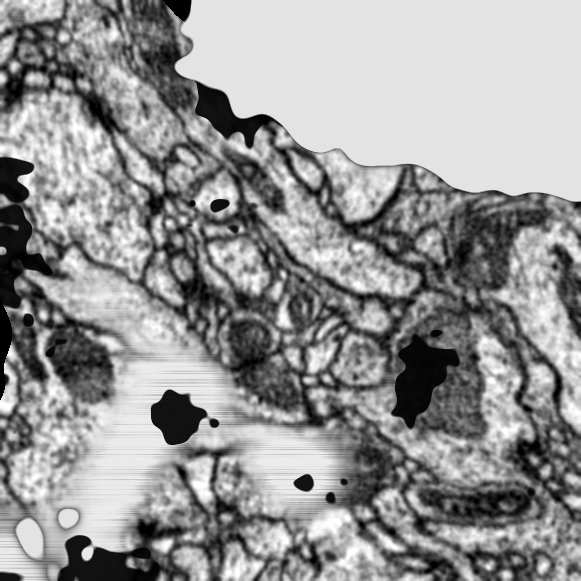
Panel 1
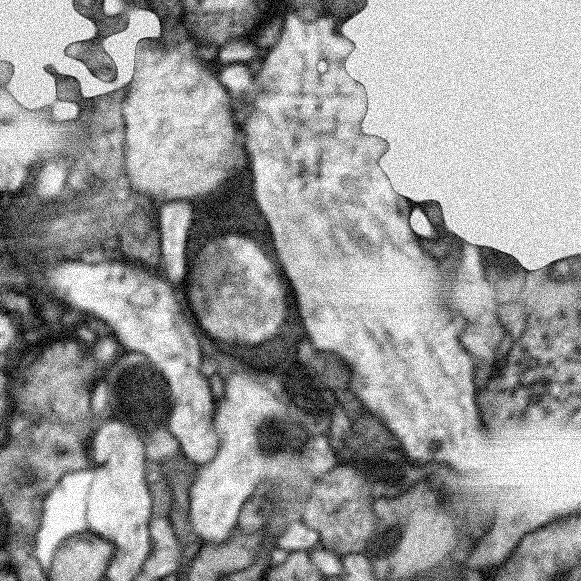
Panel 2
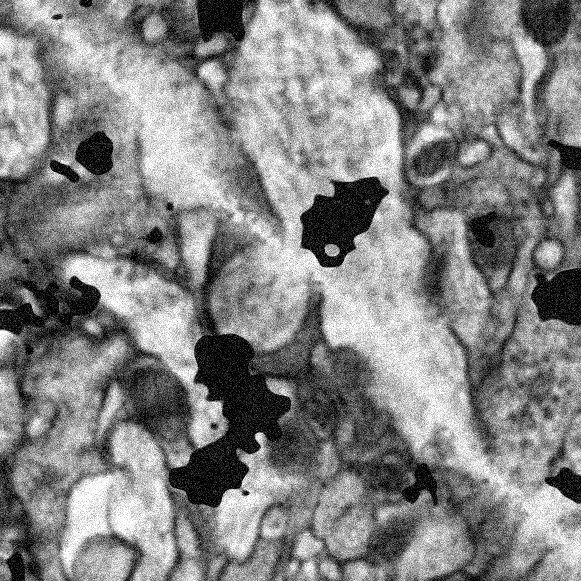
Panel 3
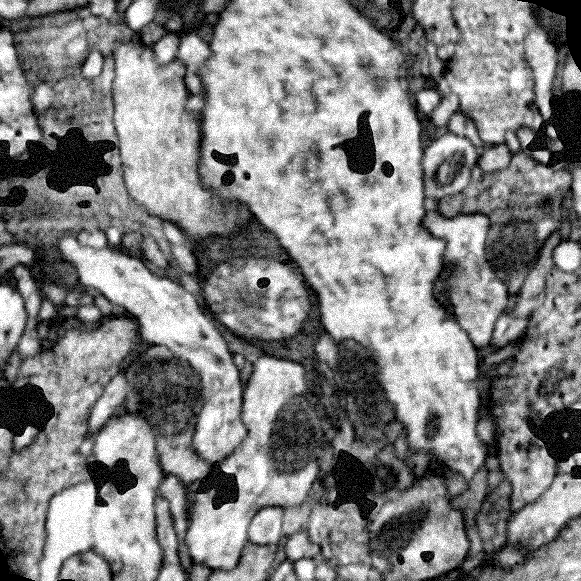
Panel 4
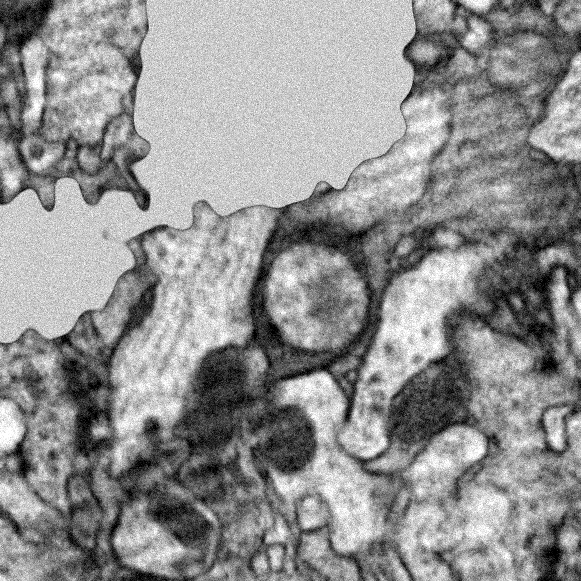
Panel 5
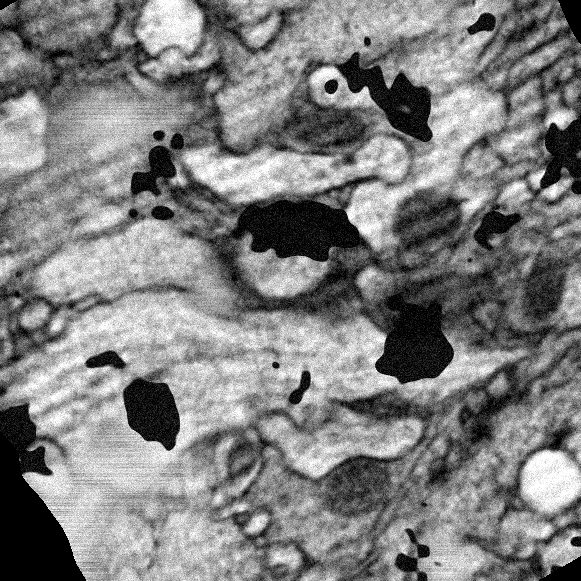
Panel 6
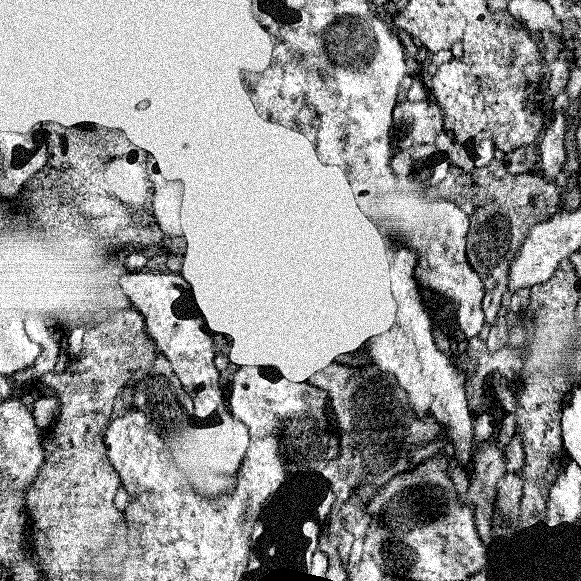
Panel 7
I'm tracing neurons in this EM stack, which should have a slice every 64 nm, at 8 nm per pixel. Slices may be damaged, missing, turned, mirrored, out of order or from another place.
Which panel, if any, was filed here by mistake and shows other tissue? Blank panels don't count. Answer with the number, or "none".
1

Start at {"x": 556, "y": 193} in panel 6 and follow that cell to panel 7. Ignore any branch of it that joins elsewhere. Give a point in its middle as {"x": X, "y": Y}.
{"x": 320, "y": 563}

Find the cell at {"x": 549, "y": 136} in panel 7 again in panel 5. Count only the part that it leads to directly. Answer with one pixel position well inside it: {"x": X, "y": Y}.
{"x": 10, "y": 171}

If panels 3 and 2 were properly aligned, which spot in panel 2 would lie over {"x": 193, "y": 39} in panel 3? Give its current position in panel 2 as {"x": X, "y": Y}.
{"x": 219, "y": 43}

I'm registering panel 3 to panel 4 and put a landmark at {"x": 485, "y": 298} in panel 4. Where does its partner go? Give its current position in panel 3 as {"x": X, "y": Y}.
{"x": 469, "y": 298}

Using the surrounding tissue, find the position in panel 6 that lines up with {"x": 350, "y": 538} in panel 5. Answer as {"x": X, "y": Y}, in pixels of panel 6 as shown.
{"x": 487, "y": 113}

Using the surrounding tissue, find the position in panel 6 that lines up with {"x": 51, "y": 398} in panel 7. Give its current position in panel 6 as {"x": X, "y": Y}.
{"x": 250, "y": 40}

